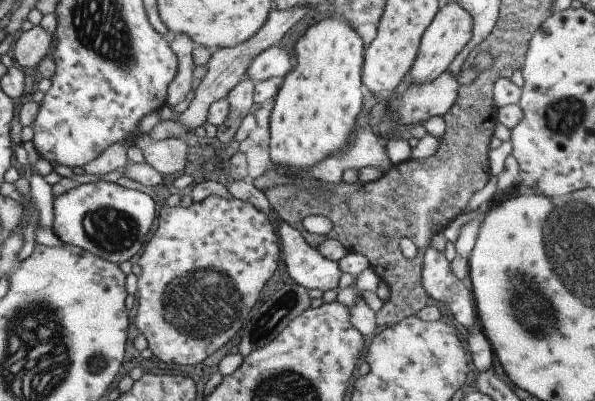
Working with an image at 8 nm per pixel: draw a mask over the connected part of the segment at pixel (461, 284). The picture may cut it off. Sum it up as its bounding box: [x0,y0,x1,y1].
[422,248,478,328]

